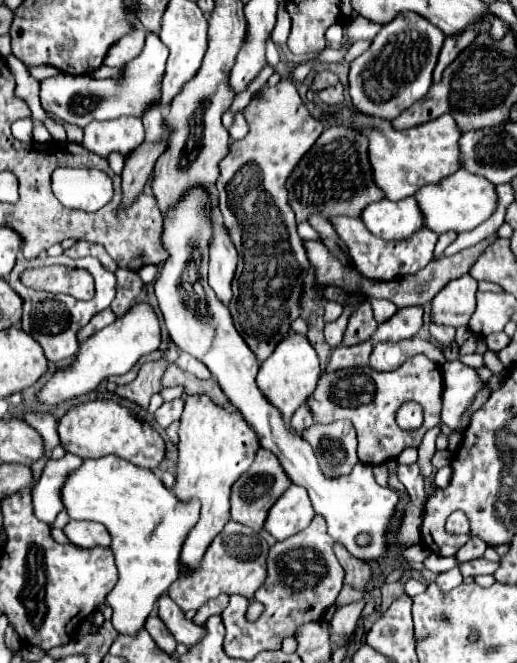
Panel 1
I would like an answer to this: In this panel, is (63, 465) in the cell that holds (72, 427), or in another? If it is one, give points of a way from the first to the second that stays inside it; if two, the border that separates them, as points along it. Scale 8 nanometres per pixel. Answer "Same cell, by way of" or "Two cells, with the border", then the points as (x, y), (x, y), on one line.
Two cells, with the border (67, 453), (72, 453), (73, 455), (76, 455), (77, 457), (80, 457), (82, 459)

